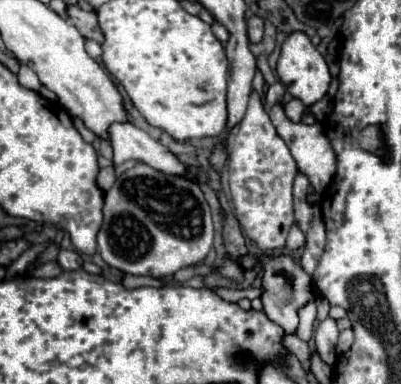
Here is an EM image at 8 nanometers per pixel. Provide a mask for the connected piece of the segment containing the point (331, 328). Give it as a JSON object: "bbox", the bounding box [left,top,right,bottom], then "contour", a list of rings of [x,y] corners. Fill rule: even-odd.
{"bbox":[316,319,338,365],"contour":[[[324,319],[318,329],[316,329],[316,349],[318,349],[318,355],[324,363],[328,365],[334,365],[336,363],[336,341],[338,341],[338,327],[336,327],[336,321],[334,319]]]}

